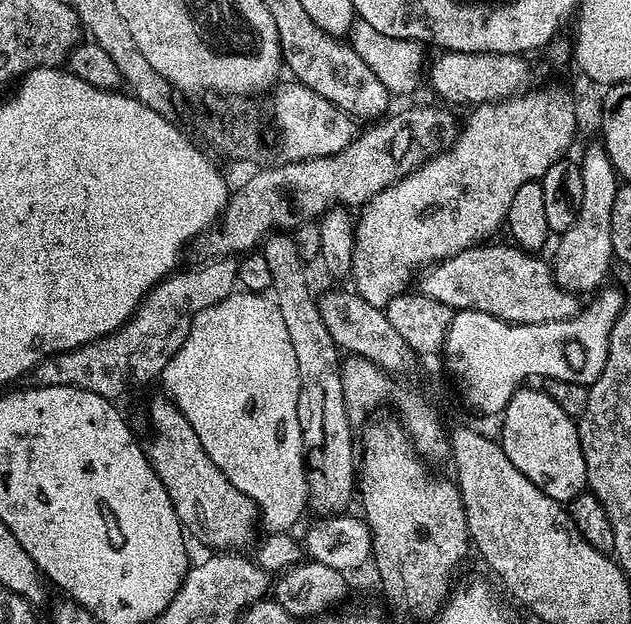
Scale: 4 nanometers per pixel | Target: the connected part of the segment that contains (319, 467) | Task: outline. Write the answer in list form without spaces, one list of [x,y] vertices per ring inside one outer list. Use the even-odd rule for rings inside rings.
[[[277,230],[264,241],[262,251],[270,265],[272,279],[271,295],[290,330],[290,342],[294,346],[294,356],[298,358],[298,376],[300,394],[298,396],[298,422],[304,431],[304,466],[308,470],[308,494],[311,507],[317,508],[320,514],[340,514],[348,503],[353,503],[354,493],[358,488],[358,448],[352,445],[352,427],[354,421],[346,410],[344,387],[342,386],[342,349],[335,344],[334,338],[326,328],[320,313],[317,297],[312,297],[312,288],[308,285],[308,276],[304,273],[306,261],[296,245],[296,236],[284,230]]]

